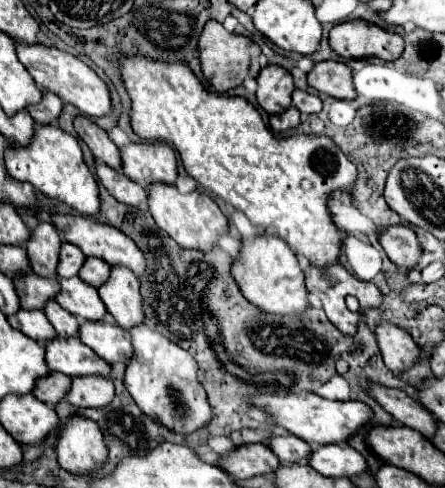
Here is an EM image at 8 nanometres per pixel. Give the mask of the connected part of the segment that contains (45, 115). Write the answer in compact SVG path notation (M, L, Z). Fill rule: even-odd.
M45 92L43 94L43 100L37 104L37 106L29 106L27 112L33 116L33 120L41 126L47 126L47 124L57 124L61 112L63 112L63 102L59 96L51 94L51 92Z

